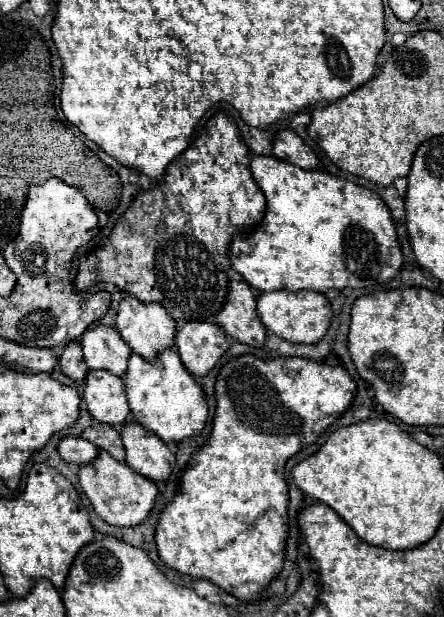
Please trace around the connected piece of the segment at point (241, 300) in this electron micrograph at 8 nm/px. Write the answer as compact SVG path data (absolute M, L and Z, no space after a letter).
M242 280L228 282L228 296L224 308L214 316L216 324L224 332L244 344L262 346L266 340L266 328L256 316L256 296L252 288Z

